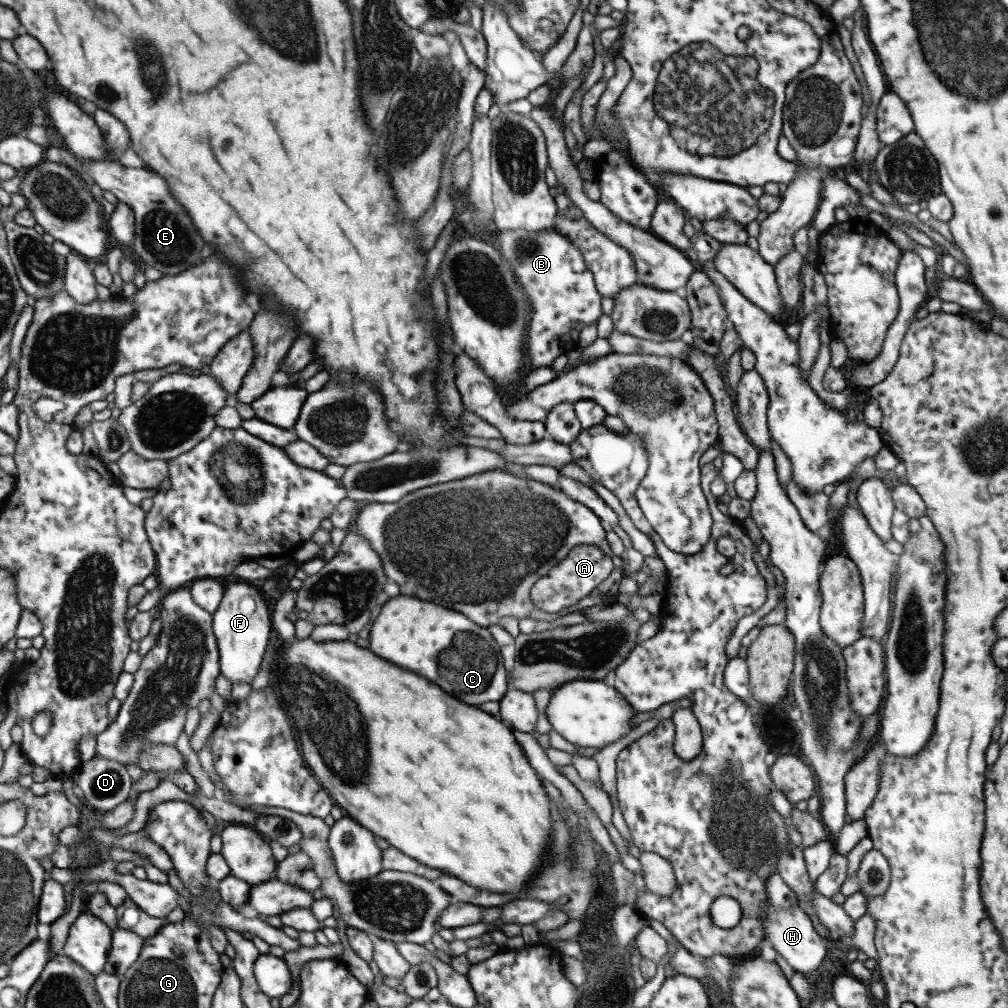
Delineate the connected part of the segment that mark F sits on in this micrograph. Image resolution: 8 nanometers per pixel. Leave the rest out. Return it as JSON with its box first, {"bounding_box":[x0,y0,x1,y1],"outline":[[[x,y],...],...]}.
{"bounding_box":[212,580,272,684],"outline":[[[237,580],[227,584],[218,608],[212,615],[212,633],[215,635],[219,655],[219,674],[232,684],[249,684],[263,658],[269,632],[272,630],[269,612],[258,590],[248,582]]]}

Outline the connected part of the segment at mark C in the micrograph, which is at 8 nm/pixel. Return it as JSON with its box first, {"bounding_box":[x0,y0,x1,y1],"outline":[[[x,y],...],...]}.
{"bounding_box":[367,596,509,704],"outline":[[[395,596],[381,606],[367,640],[367,648],[375,656],[431,680],[463,704],[499,703],[509,689],[500,648],[491,634],[486,628],[472,624],[463,614],[443,606]]]}

